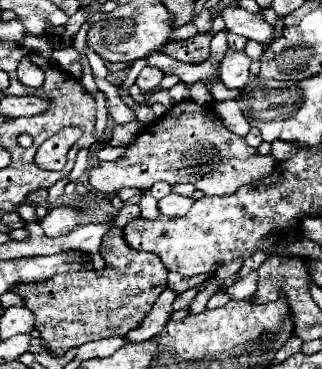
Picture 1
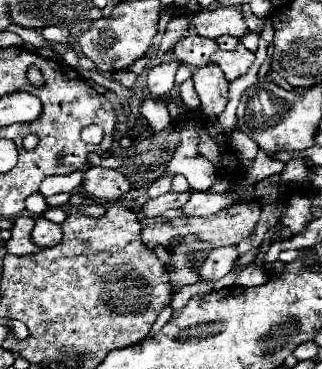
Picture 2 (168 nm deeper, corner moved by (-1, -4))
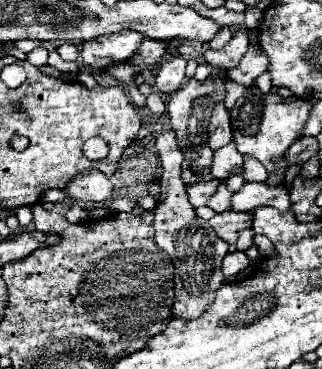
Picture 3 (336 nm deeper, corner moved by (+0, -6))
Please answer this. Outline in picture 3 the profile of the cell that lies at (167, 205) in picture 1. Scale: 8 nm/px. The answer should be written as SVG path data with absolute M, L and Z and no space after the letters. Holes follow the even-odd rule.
M244 184L238 192L230 198L232 210L244 210L252 212L258 206L274 206L280 212L286 212L290 208L290 194L286 186L266 186L266 184Z

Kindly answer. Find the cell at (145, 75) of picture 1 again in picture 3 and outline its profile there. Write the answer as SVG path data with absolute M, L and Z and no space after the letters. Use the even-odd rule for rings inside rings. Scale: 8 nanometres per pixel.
M176 56L170 62L164 62L156 76L154 76L154 86L158 88L158 92L162 94L172 94L176 90L180 90L180 86L184 86L184 68L186 68L186 60Z

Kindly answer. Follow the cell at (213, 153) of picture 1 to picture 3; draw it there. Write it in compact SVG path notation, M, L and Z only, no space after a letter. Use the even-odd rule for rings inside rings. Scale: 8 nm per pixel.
M88 170L76 174L72 182L66 186L68 196L84 202L104 202L112 196L112 182L100 170Z

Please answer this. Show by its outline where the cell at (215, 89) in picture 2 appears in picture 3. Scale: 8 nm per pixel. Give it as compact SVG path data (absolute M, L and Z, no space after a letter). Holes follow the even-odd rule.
M224 102L214 104L210 128L208 128L208 144L212 150L228 144L232 140L232 128L230 128L230 112L226 110Z

